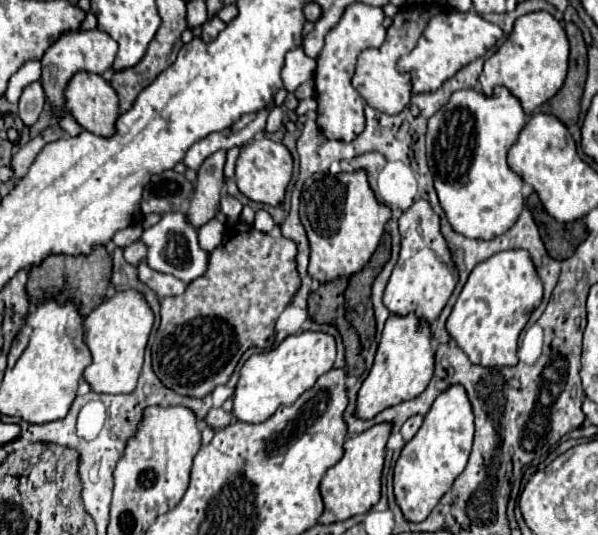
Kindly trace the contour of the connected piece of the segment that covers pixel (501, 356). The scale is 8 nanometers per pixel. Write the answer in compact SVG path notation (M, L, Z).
M500 251L474 267L446 321L446 331L474 365L516 365L518 335L528 323L530 313L540 305L540 301L542 281L536 275L528 251Z

